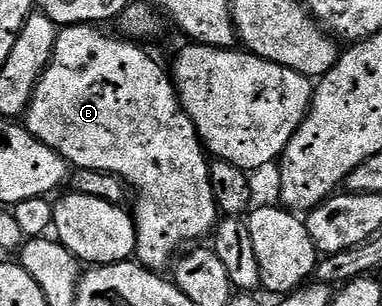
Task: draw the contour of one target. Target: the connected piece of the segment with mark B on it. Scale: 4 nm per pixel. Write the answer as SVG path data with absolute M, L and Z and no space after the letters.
M73 24L64 27L60 31L55 43L55 53L51 55L51 65L43 72L39 80L39 85L35 88L35 93L31 96L31 104L25 113L25 127L31 135L36 136L41 143L49 146L57 154L61 154L68 165L76 169L97 170L98 172L108 172L114 176L119 176L133 189L133 219L135 222L135 255L134 259L142 264L144 268L152 270L163 270L163 267L170 265L176 259L178 250L182 244L190 245L192 242L199 242L202 236L210 237L215 231L217 221L221 213L219 205L215 203L213 186L211 185L211 165L208 153L203 147L203 141L199 138L199 132L193 126L193 122L187 117L187 111L179 103L179 94L175 91L172 77L143 49L138 43L118 35L106 36L104 29L90 24Z

